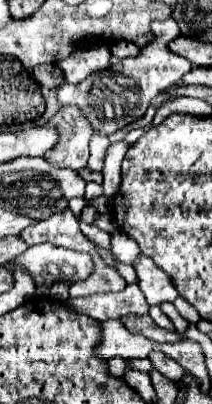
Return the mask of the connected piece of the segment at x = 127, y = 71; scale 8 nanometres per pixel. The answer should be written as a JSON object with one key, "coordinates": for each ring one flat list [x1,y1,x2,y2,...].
{"coordinates":[[174,18,166,20,154,20,152,22,154,38,150,44,146,44,136,58,124,58,112,64,110,70,102,70,98,74,90,74,80,84,62,84,58,104,60,106,78,106,82,112,86,112,86,120,94,128,94,132,100,132,104,136,128,126,130,122,142,118,150,106,150,102,166,88,170,88,174,82,182,78,182,74,192,70,192,64,170,52,168,42,180,36,178,22]]}

